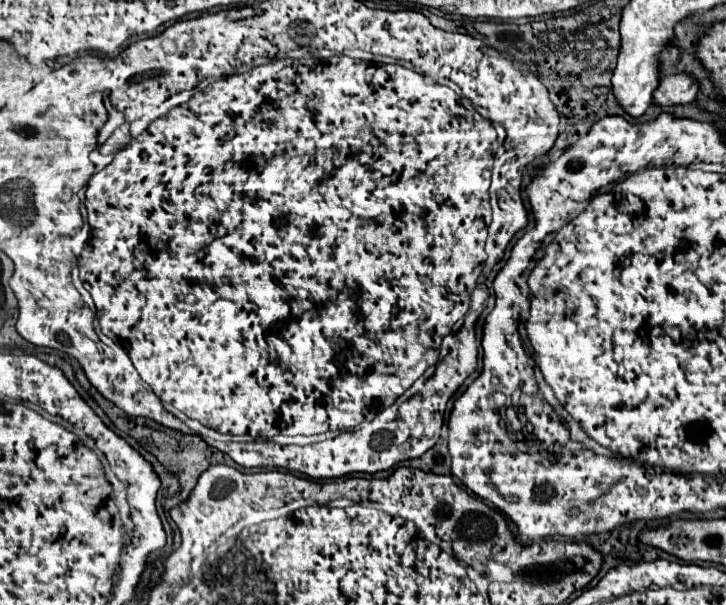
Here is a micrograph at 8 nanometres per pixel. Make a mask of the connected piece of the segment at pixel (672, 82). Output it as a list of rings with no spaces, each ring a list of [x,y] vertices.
[[[680,73],[680,75],[672,75],[672,77],[664,77],[660,79],[658,89],[654,91],[652,103],[654,105],[686,105],[690,101],[694,101],[698,91],[698,83],[694,81],[692,75]]]

